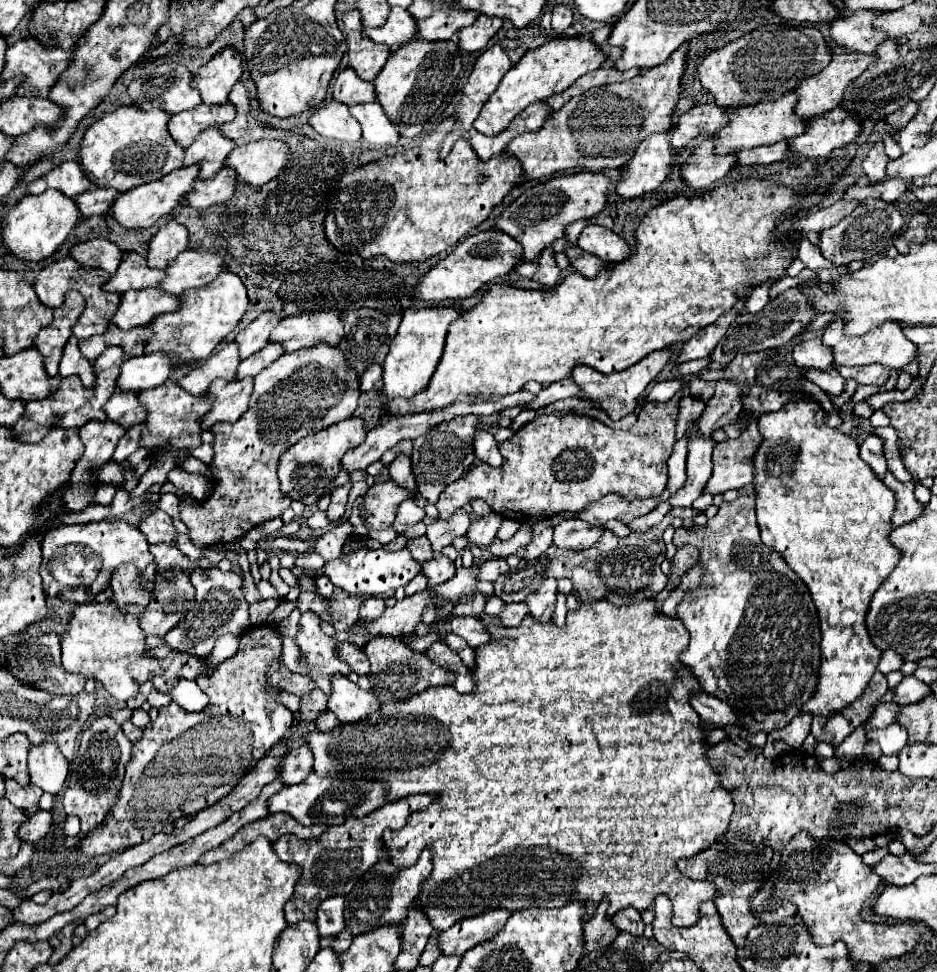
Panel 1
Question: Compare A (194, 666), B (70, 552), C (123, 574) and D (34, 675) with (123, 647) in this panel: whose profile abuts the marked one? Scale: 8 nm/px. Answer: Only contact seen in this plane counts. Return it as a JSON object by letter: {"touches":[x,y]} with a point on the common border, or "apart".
{"A":{"touches":[156,660]},"B":{"touches":[84,603]},"C":{"touches":[117,606]},"D":{"touches":[63,666]}}

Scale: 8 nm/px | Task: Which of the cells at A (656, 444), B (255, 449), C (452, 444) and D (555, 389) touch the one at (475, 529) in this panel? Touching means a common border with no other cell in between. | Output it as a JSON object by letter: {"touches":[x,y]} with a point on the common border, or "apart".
{"A":{"touches":[498,514]},"B":"apart","C":"apart","D":"apart"}

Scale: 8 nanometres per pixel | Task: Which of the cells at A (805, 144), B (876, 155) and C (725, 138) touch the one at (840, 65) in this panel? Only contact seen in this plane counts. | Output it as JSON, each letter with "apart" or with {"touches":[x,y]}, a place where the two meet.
{"A":{"touches":[823,112]},"B":"apart","C":{"touches":[794,107]}}

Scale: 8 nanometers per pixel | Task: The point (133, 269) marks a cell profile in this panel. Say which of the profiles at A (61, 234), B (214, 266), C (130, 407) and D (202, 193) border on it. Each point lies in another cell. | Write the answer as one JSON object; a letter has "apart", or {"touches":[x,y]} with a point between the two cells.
{"A":"apart","B":{"touches":[161,278]},"C":"apart","D":"apart"}

